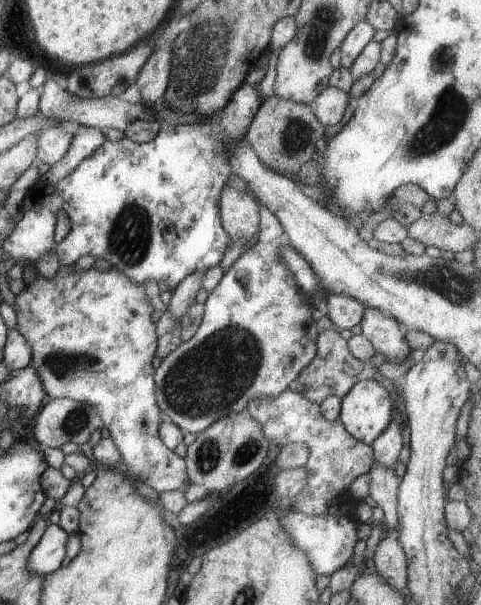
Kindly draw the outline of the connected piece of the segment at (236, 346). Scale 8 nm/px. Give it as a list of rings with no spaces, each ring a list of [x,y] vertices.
[[[261,206],[260,215],[261,222],[259,225],[258,241],[236,260],[236,263],[225,272],[224,277],[222,277],[220,283],[216,286],[216,289],[213,289],[208,294],[205,303],[203,303],[205,311],[198,331],[196,331],[189,340],[183,341],[173,352],[170,352],[170,355],[167,355],[162,360],[158,369],[153,373],[156,386],[156,397],[158,398],[158,405],[160,406],[162,413],[168,415],[168,419],[180,427],[184,433],[188,433],[188,431],[196,434],[203,432],[215,421],[218,421],[227,415],[241,412],[251,399],[276,397],[285,389],[290,388],[293,381],[300,375],[302,369],[315,358],[319,330],[316,326],[316,322],[312,320],[312,311],[314,307],[310,303],[309,297],[300,289],[300,286],[297,287],[294,274],[284,261],[281,246],[287,243],[284,237],[285,231],[276,215],[274,215],[274,213],[266,206]]]

